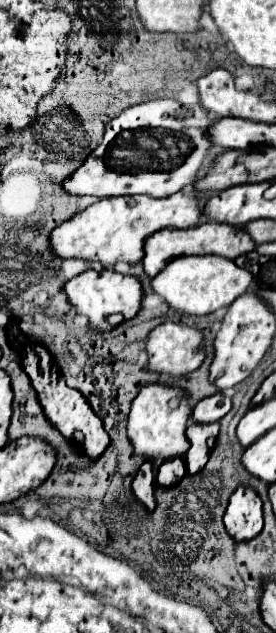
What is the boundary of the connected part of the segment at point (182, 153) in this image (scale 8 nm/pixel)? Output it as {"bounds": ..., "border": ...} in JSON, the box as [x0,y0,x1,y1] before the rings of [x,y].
{"bounds":[64,99,212,197],"border":[[[174,99],[132,105],[110,121],[98,149],[64,181],[64,189],[72,195],[96,197],[140,193],[150,197],[174,195],[198,179],[198,169],[212,147],[208,139],[208,127],[212,123],[200,105],[186,107]]]}

